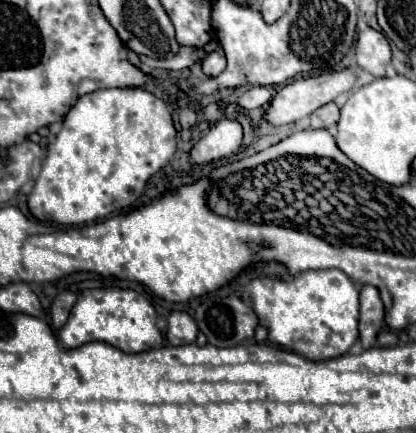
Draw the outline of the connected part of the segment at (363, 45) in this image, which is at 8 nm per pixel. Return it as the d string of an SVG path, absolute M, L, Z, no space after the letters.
M373 28L359 32L355 54L357 54L357 66L371 72L373 76L383 76L385 66L391 62L391 48L387 38Z

